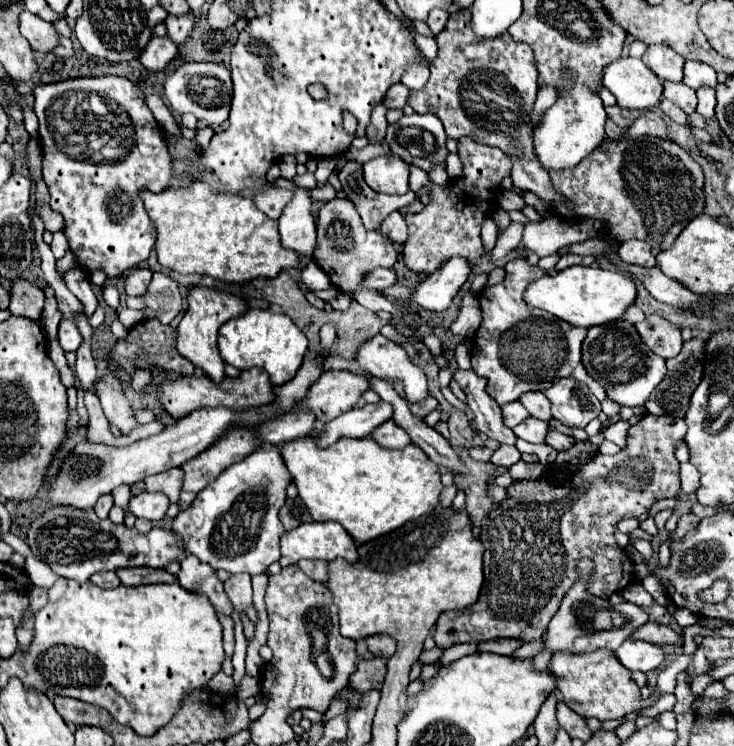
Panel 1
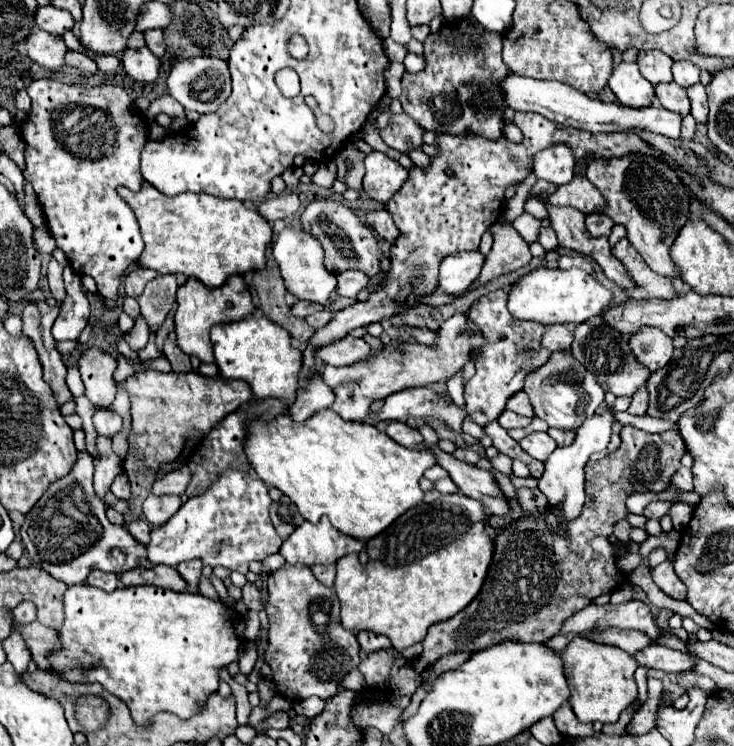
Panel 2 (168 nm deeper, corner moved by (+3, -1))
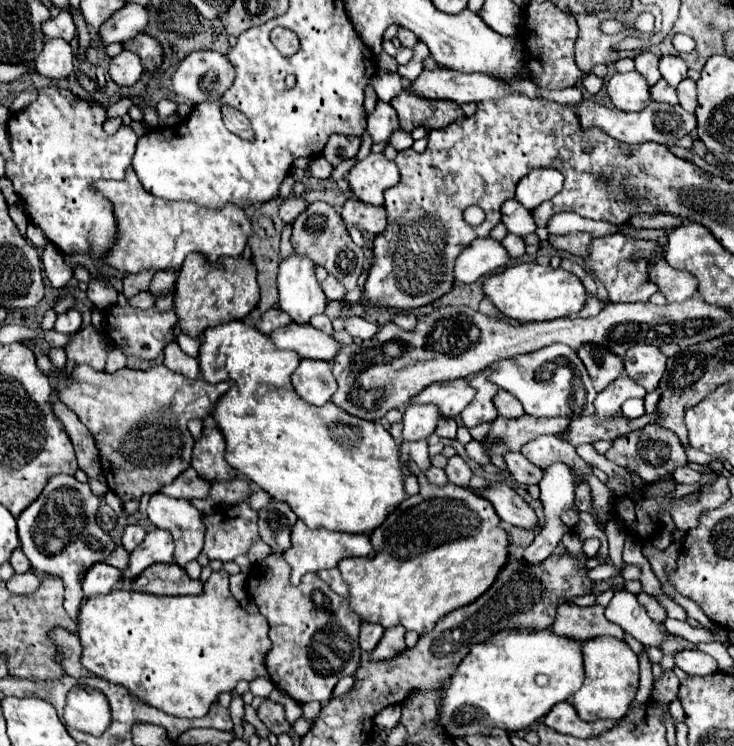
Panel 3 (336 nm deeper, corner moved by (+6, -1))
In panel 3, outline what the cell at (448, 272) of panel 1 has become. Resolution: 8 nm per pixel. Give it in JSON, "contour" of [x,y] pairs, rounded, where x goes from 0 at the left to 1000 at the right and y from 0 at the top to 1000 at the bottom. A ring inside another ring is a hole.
{"contour":[[[654,319],[632,332],[621,346],[619,375],[629,381],[643,381],[657,370],[689,357],[692,351],[695,346],[681,324],[670,319]]]}

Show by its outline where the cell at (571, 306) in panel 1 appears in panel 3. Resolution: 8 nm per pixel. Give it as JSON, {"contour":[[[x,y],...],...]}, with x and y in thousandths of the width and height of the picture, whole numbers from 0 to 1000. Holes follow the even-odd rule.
{"contour":[[[728,351],[700,354],[687,365],[668,370],[659,378],[659,394],[673,405],[681,421],[706,432],[738,432],[738,429],[757,429],[785,421],[796,413],[801,399],[796,383],[779,365],[768,359],[736,357]]]}

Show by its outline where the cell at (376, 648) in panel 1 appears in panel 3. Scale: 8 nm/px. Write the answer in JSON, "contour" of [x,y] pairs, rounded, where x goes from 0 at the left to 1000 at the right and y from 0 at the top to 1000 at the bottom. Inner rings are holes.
{"contour":[[[496,834],[490,842],[490,869],[496,874],[507,874],[512,869],[512,863],[518,861],[520,850],[523,850],[523,842],[518,836]]]}

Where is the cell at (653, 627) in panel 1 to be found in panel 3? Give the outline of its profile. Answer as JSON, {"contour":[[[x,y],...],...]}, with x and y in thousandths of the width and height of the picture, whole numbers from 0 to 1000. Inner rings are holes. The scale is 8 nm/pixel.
{"contour":[[[763,810],[757,834],[749,845],[785,861],[796,861],[815,853],[837,853],[842,858],[850,858],[850,847],[823,828],[823,815],[815,810],[801,815],[790,815],[785,810]]]}

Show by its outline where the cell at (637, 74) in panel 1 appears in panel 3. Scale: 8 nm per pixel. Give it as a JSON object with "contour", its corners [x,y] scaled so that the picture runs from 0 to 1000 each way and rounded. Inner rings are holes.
{"contour":[[[866,94],[837,99],[828,110],[828,129],[839,145],[850,150],[869,150],[886,137],[886,115]]]}

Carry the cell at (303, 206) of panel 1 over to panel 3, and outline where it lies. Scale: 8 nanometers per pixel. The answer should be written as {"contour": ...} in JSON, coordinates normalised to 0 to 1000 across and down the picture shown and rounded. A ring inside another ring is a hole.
{"contour":[[[406,338],[384,346],[379,357],[381,413],[406,434],[417,434],[428,421],[441,418],[447,408],[428,362],[431,351]]]}

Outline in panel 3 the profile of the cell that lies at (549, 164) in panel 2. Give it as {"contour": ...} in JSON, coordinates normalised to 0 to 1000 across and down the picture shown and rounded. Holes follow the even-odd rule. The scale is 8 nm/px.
{"contour":[[[728,225],[706,244],[703,268],[711,271],[714,279],[728,282],[733,273],[755,265],[766,255],[766,247],[766,231],[757,231],[755,225]]]}

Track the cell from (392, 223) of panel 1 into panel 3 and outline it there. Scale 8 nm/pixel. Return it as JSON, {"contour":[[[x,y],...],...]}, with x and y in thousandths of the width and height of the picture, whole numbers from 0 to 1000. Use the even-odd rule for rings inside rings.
{"contour":[[[488,265],[471,268],[471,273],[466,276],[466,292],[471,295],[471,300],[485,303],[488,308],[504,311],[510,316],[523,311],[526,306],[526,282],[520,276],[499,273]]]}

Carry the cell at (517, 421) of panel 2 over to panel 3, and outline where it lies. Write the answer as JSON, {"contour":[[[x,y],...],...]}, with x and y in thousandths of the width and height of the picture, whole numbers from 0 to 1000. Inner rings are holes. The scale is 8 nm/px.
{"contour":[[[678,558],[670,566],[670,576],[659,592],[665,611],[687,609],[689,603],[708,603],[717,592],[738,584],[738,582],[760,582],[777,568],[777,560],[728,560],[728,558],[708,558],[708,560],[689,560]]]}

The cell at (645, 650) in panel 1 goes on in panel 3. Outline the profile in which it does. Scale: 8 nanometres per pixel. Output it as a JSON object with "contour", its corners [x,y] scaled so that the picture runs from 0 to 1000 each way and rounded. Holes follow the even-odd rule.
{"contour":[[[924,874],[921,877],[921,893],[926,898],[932,898],[935,903],[940,906],[962,906],[962,903],[970,903],[978,893],[975,893],[975,885],[959,874]]]}

